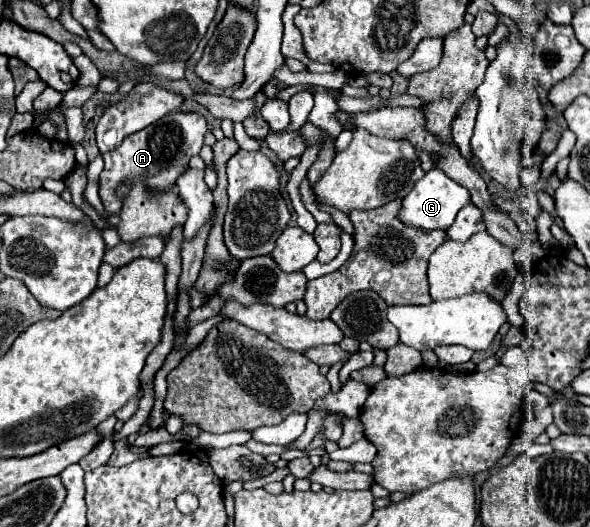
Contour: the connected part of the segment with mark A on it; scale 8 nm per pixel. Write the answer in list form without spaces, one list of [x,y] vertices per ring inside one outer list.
[[[171,112],[159,122],[147,126],[141,132],[135,132],[123,140],[121,146],[103,154],[105,168],[101,172],[99,196],[103,200],[103,208],[107,214],[119,214],[125,198],[129,196],[129,188],[135,182],[147,184],[149,190],[165,192],[175,188],[177,176],[187,168],[189,158],[199,154],[203,146],[203,136],[207,132],[207,122],[201,114],[195,112]]]

